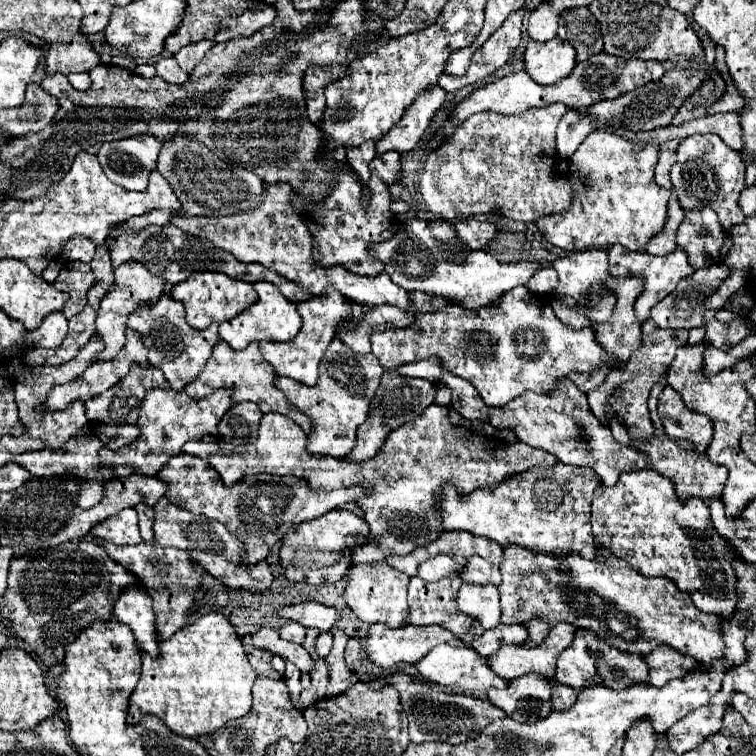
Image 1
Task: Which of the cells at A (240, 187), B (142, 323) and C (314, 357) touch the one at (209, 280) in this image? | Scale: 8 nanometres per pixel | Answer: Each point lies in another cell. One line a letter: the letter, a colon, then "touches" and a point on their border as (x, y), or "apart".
A: apart
B: touches (185, 314)
C: apart

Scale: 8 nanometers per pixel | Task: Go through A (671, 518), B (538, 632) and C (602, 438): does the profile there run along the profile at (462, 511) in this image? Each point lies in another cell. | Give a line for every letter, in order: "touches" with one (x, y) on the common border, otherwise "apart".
A: touches (590, 520)
B: apart
C: touches (583, 467)

